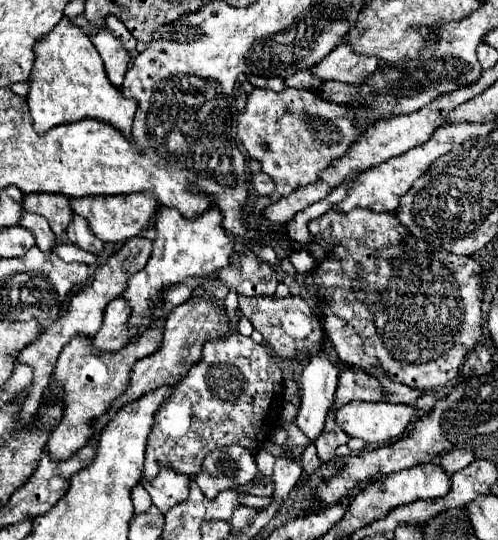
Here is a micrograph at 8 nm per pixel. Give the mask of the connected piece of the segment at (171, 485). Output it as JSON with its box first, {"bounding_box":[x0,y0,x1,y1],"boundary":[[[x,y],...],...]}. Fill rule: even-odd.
{"bounding_box":[142,469,190,513],"boundary":[[[162,469],[162,473],[158,473],[158,477],[154,481],[142,483],[142,485],[150,493],[152,503],[162,513],[166,513],[170,507],[174,507],[176,503],[180,503],[188,497],[188,483],[190,483],[190,479],[186,475],[180,475],[172,469]]]}

